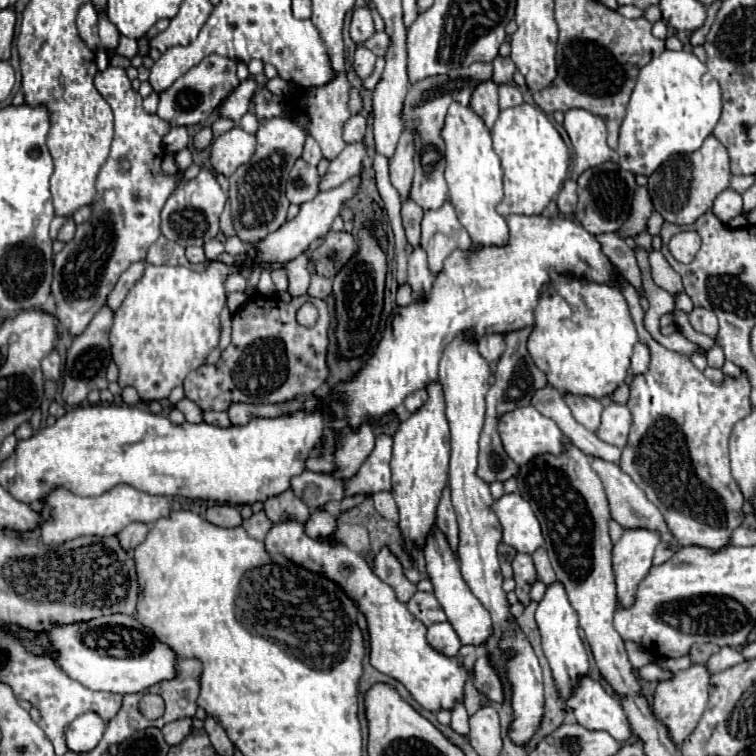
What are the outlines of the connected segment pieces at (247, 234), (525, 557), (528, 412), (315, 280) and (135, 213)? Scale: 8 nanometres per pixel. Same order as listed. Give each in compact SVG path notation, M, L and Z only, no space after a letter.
M286 112L276 118L260 120L260 126L254 114L246 114L240 120L240 128L250 134L256 133L258 146L250 162L240 166L228 178L230 180L228 194L230 194L232 220L234 220L236 234L242 242L252 244L276 232L286 222L286 210L290 206L286 198L286 180L288 180L288 172L292 164L302 156L302 148L308 138L308 132L304 128L298 128L298 124L294 124L294 120L290 120L290 114Z
M516 554L516 558L512 560L512 568L514 568L514 580L516 580L516 596L518 600L528 606L530 604L530 586L536 582L536 568L532 562L530 554Z
M522 406L522 408L516 408L514 412L506 412L506 416L502 416L502 420L498 420L498 434L500 434L500 440L504 444L506 454L518 466L526 464L528 460L532 460L534 456L538 456L542 452L552 452L552 454L564 452L562 430L556 426L554 420L542 416L534 406Z
M312 274L312 282L310 282L310 288L308 288L308 294L314 296L314 298L328 298L332 292L332 282L330 278L324 278L324 276L318 276L318 274Z
M108 66L104 72L96 74L94 84L114 112L114 140L112 140L110 156L108 156L106 164L100 168L100 174L96 180L98 196L94 200L94 212L92 212L90 220L76 228L74 240L66 242L66 246L54 258L54 282L52 282L52 294L56 298L56 312L54 314L58 316L60 324L72 336L78 336L84 332L84 328L94 318L94 314L106 302L106 298L112 292L114 284L118 282L120 274L132 262L146 258L148 248L160 236L160 210L162 210L164 202L168 200L168 196L176 188L176 174L166 176L160 168L162 156L164 156L162 138L170 132L170 124L164 122L162 118L158 118L156 114L144 112L142 96L132 90L124 68Z

